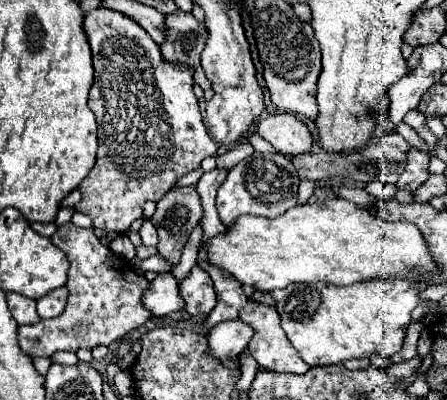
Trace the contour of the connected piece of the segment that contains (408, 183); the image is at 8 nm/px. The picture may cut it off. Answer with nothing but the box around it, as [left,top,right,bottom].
[397,147,429,193]

